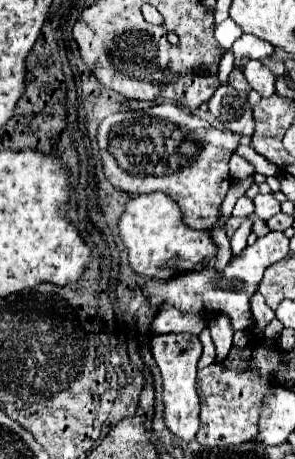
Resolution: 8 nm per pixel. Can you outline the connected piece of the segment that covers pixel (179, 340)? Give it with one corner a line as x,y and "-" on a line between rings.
157,334
149,342
151,354
163,376
165,422
169,430
185,442
195,440
199,428
199,394
197,394
197,362
201,358
201,342
195,334

